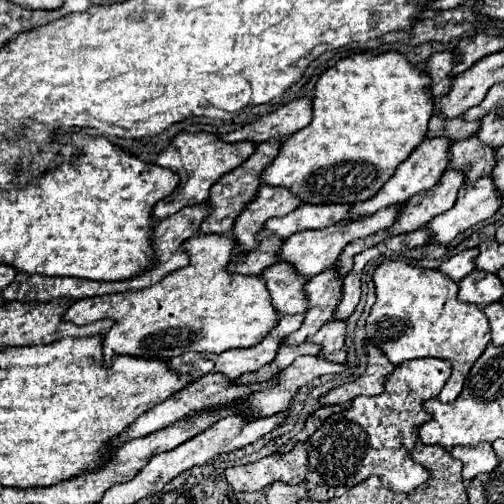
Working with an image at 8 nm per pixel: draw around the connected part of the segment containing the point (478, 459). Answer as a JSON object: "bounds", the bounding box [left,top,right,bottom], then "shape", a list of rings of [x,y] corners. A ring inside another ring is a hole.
{"bounds":[451,442,499,480],"shape":[[[483,442],[477,446],[455,446],[451,448],[451,454],[463,462],[465,480],[473,480],[483,472],[491,472],[499,464],[489,442]]]}

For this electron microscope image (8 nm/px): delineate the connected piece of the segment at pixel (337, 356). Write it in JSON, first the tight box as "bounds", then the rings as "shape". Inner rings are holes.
{"bounds":[309,320,347,362],"shape":[[[329,320],[317,334],[309,338],[309,342],[321,344],[321,356],[335,362],[345,362],[347,360],[345,330],[347,330],[347,320]]]}

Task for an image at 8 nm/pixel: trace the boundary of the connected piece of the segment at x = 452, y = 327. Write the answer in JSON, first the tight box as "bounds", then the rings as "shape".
{"bounds":[365,260,491,402],"shape":[[[401,260],[383,262],[373,272],[377,302],[365,324],[369,340],[381,348],[397,366],[413,358],[447,358],[453,362],[453,374],[437,396],[441,402],[453,402],[463,390],[463,382],[491,342],[491,328],[483,310],[475,304],[457,300],[457,282],[437,270],[409,266]]]}

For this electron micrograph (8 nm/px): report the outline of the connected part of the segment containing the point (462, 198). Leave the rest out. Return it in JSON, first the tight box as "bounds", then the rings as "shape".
{"bounds":[427,176,503,244],"shape":[[[491,176],[483,178],[483,180],[477,180],[475,184],[465,184],[461,190],[459,190],[459,196],[457,196],[457,202],[451,210],[435,216],[427,226],[431,228],[433,232],[433,242],[441,242],[441,244],[447,244],[451,242],[457,234],[461,234],[463,230],[491,218],[501,206],[503,206],[503,192],[499,192],[491,180]]]}

